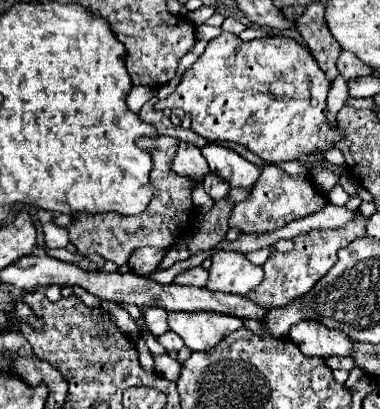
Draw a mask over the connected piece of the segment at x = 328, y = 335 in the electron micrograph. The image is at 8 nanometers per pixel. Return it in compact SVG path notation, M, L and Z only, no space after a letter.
M303 320L289 330L289 340L305 354L317 358L329 356L349 356L351 340L339 330L325 328L313 320Z

